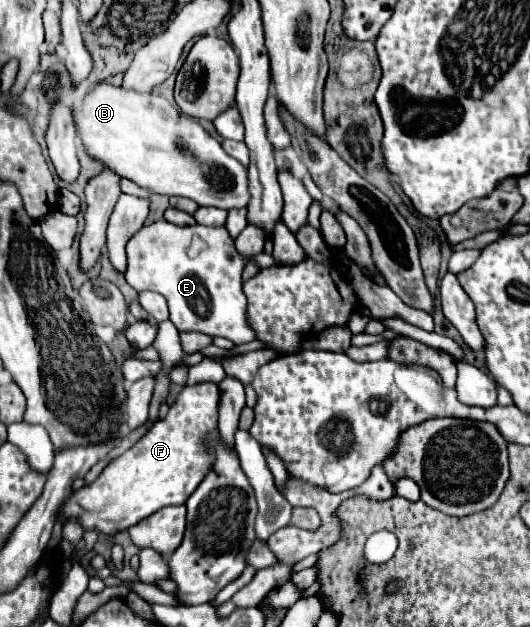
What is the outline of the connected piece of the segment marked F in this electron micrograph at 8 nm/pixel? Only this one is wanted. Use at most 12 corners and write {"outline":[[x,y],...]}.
{"outline":[[216,383],[168,417],[58,517],[116,535],[184,505],[216,461]]}

